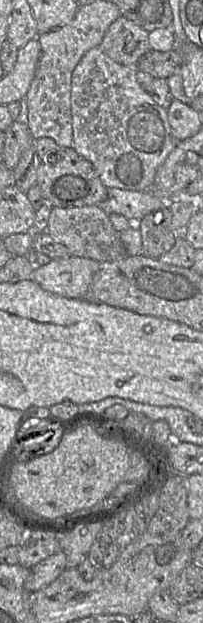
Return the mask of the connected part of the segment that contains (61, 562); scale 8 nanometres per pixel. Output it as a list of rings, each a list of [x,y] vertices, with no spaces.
[[[57,550],[50,557],[31,568],[24,588],[28,593],[38,591],[53,582],[67,568],[67,558],[63,551]]]

